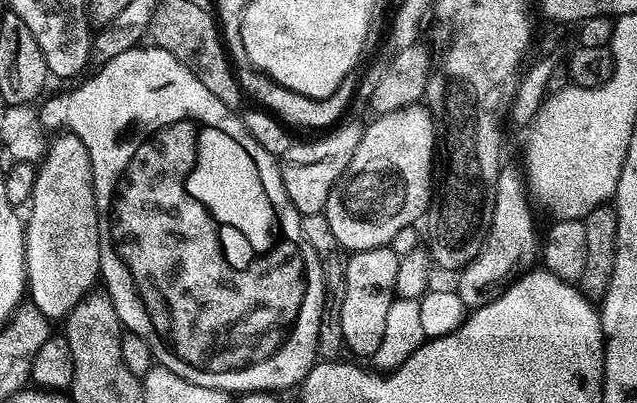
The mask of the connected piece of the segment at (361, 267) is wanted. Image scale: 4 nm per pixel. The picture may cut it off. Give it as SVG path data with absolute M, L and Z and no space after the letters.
M391 247L371 248L349 255L346 266L346 286L342 298L342 334L344 335L345 349L356 356L371 358L382 346L382 334L386 330L386 314L390 314L392 301L397 299L395 279L398 277L398 268L401 257L392 253Z

